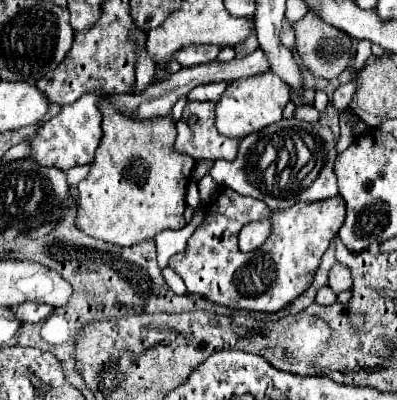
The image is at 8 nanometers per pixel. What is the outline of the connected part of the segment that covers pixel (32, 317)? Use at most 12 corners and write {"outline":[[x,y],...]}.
{"outline":[[18,304],[16,318],[20,322],[44,322],[52,314],[52,306]]}

